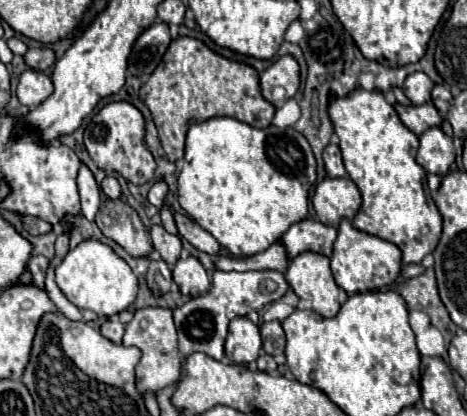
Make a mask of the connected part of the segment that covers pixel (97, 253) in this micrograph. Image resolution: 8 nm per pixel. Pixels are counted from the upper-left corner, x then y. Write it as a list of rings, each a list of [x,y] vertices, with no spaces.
[[[83,240],[65,254],[55,268],[55,282],[61,292],[81,310],[93,310],[99,316],[111,318],[127,310],[137,296],[137,276],[129,264],[115,254],[115,250],[99,240]]]

